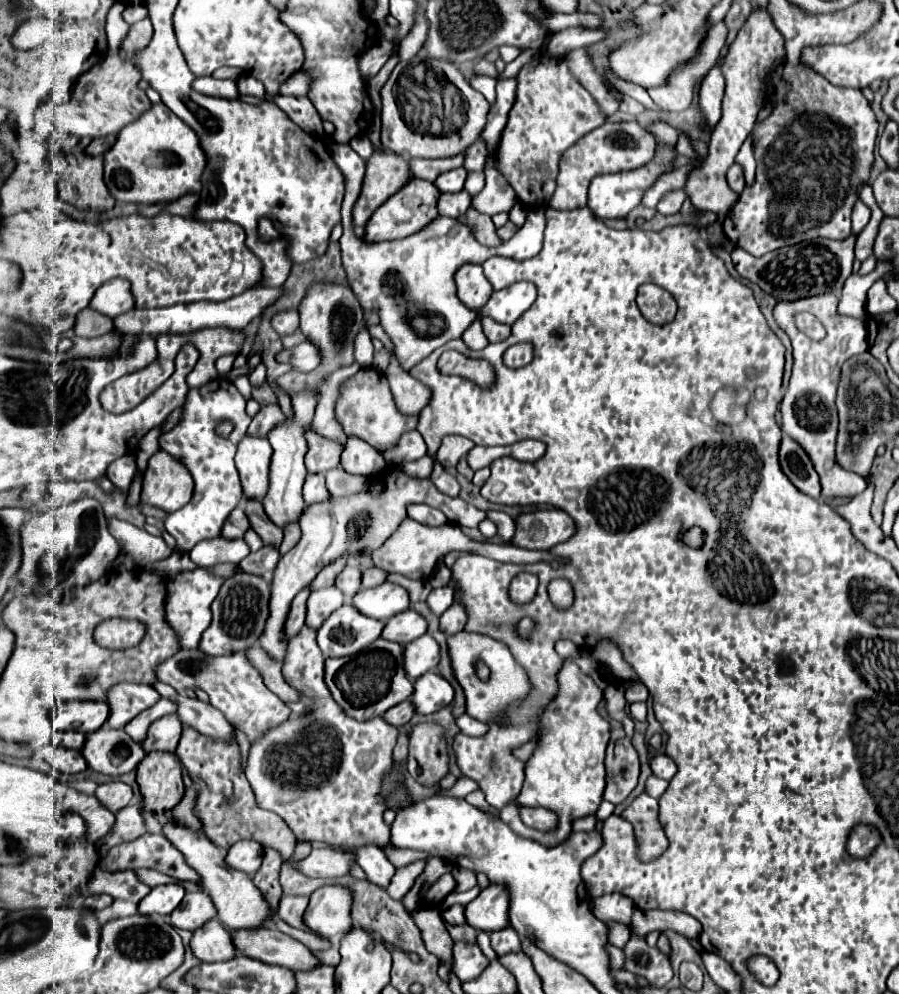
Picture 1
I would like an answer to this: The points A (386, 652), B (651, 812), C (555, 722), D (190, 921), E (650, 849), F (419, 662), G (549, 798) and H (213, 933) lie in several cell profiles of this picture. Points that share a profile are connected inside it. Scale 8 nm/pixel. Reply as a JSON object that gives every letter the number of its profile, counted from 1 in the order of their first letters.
{"A":1,"B":2,"C":3,"D":4,"E":2,"F":5,"G":3,"H":6}

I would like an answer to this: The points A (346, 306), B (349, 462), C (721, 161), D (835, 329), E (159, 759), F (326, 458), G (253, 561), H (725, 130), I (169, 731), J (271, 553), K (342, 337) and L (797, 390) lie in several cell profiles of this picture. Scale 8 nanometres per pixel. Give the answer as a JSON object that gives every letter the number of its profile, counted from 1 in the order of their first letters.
{"A":1,"B":2,"C":3,"D":4,"E":5,"F":6,"G":7,"H":3,"I":8,"J":7,"K":1,"L":4}

